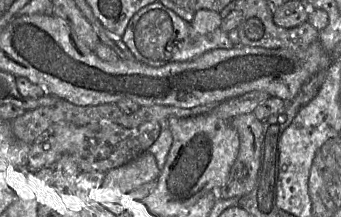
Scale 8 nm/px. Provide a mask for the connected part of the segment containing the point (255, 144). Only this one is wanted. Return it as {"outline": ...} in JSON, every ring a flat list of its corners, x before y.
{"outline":[[251,113,234,118,230,125,238,134,239,151,216,201,239,200,248,195,256,183,261,166,263,123]]}

